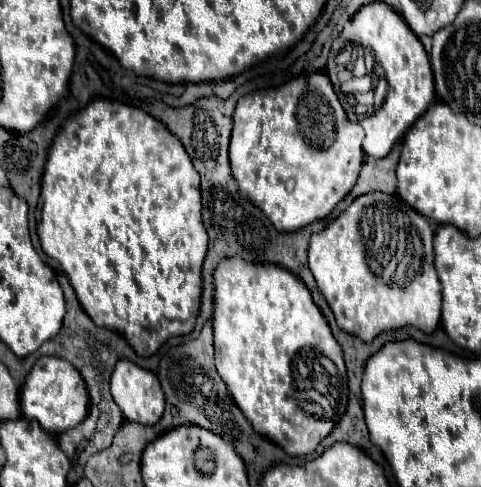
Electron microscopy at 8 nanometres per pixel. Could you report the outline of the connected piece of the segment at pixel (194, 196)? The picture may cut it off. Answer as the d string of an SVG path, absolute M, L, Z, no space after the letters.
M114 100L90 102L84 110L68 118L60 134L54 138L54 146L50 146L46 170L42 176L42 202L44 206L38 222L42 250L62 264L84 312L94 320L94 324L120 332L138 356L152 356L170 336L184 336L194 330L202 300L202 262L208 250L208 234L202 224L200 176L194 170L184 146L178 142L174 134L170 134L170 130L166 130L166 126L162 126L162 122L154 120L140 108L122 102Z

